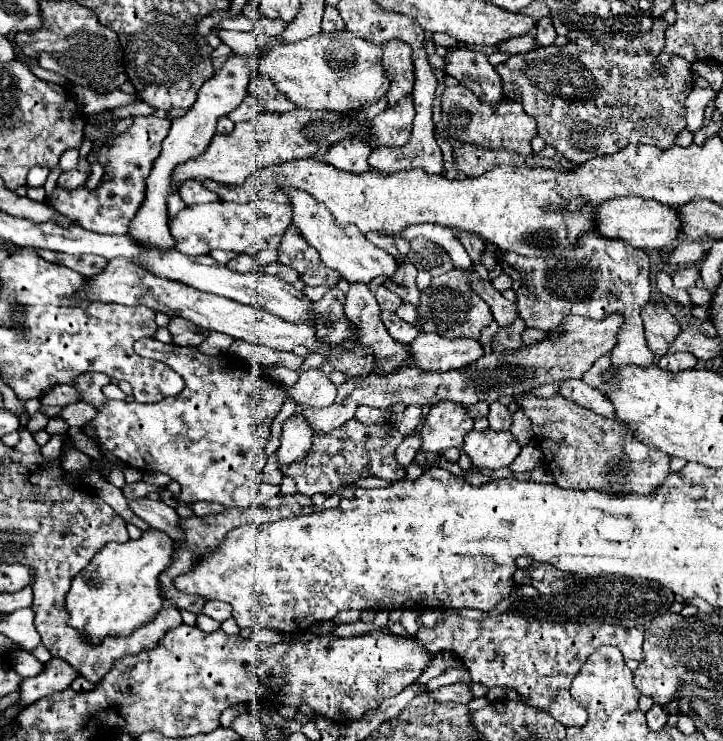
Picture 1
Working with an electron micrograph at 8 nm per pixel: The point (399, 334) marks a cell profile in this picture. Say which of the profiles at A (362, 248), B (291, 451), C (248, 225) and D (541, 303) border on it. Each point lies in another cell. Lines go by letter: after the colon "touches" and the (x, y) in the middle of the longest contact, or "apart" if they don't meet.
A: apart
B: apart
C: apart
D: apart

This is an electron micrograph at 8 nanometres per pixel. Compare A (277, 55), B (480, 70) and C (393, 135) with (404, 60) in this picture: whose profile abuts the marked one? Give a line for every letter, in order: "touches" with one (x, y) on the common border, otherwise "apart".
A: touches (385, 72)
B: apart
C: touches (398, 100)

